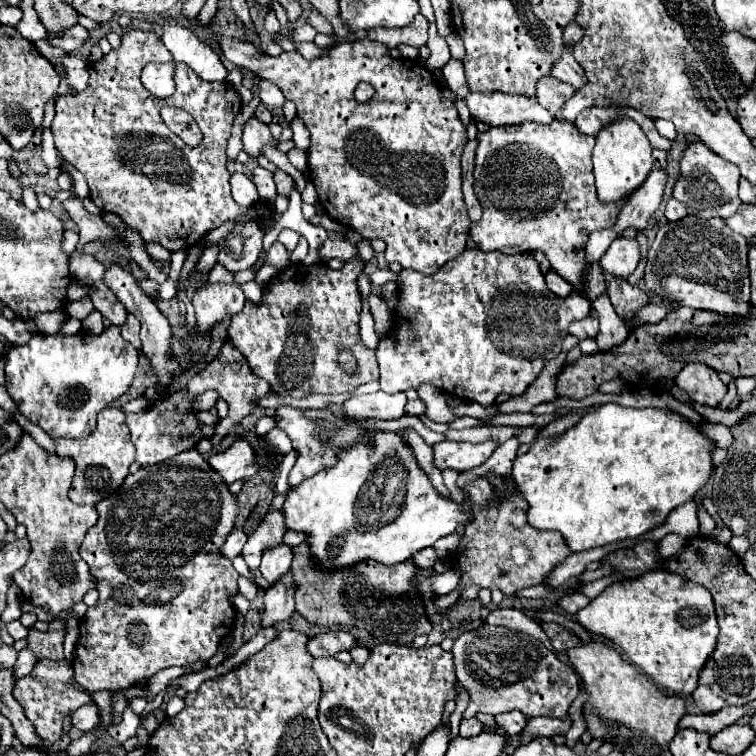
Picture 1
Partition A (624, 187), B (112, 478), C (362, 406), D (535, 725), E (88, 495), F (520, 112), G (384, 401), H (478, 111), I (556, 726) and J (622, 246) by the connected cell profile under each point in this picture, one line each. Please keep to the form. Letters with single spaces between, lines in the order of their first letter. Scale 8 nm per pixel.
A
B E
C G
D I
F H
J

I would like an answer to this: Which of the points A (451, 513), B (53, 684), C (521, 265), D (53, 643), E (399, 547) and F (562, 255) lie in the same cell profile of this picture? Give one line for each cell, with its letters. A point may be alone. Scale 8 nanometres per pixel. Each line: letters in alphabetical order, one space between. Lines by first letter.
A E
B
C
D
F

